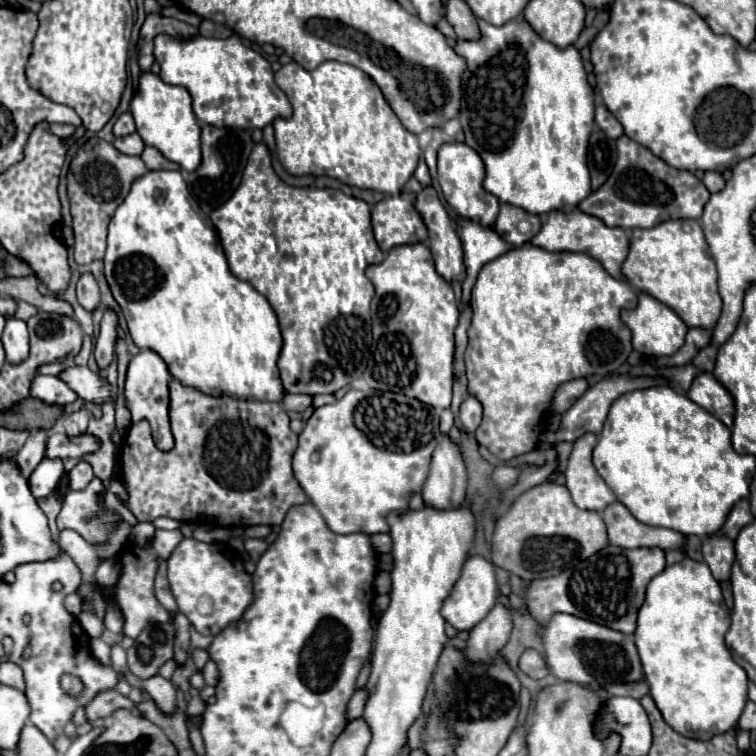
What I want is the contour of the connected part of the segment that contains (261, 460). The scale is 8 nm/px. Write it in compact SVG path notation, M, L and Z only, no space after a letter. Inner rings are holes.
M179 381L179 397L173 401L171 407L171 429L175 435L175 447L171 451L161 451L151 435L149 425L131 425L127 435L121 441L121 485L127 491L127 499L125 499L125 507L139 519L139 521L155 521L157 517L171 517L175 521L183 521L183 523L211 523L211 525L223 525L223 527L249 527L249 525L281 525L287 511L293 505L301 505L307 501L305 493L301 491L297 479L293 477L293 469L291 469L291 457L297 449L297 433L293 433L289 429L289 417L285 413L285 409L279 403L269 403L269 401L241 401L241 399L233 399L233 397L211 397L207 393L201 393L195 387L183 385Z

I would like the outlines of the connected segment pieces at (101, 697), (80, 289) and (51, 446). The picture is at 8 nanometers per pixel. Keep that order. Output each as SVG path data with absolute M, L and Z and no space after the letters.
M105 689L105 691L99 691L95 695L95 699L87 705L87 719L89 721L95 721L95 717L109 717L115 709L131 709L133 707L133 701L127 699L125 695L117 693L115 689Z
M83 275L77 283L77 301L83 309L93 313L95 309L101 307L101 297L99 297L99 287L91 275Z
M51 431L47 437L47 459L65 459L65 457L79 457L85 453L93 453L99 449L99 441L95 437L83 435L81 439L69 439L65 433Z

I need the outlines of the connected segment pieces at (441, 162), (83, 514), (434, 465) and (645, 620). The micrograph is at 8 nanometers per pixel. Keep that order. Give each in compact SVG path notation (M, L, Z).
M457 141L443 143L439 147L437 175L439 175L439 185L443 191L443 197L461 217L477 221L485 227L493 225L493 219L497 217L497 211L499 211L499 199L483 189L485 165L481 163L481 157L477 155L477 151L473 151L467 143L457 143Z
M95 477L91 485L83 491L69 491L63 509L57 517L59 529L73 529L89 543L101 543L105 539L105 523L121 519L119 515L101 511L99 497L105 493L103 483Z
M441 435L433 451L429 477L423 485L423 501L433 507L453 507L463 503L467 491L467 473L459 445L447 435Z
M685 557L683 561L675 563L675 565L667 565L665 571L657 577L651 579L649 587L647 587L647 597L645 597L645 603L643 607L639 609L639 619L637 619L637 631L635 631L635 645L637 645L637 651L639 651L639 657L641 657L641 663L643 663L643 671L645 671L645 679L649 683L649 693L657 705L657 709L661 711L663 719L669 723L671 729L675 729L677 733L685 735L685 731L691 731L691 733L707 733L711 729L717 729L719 733L725 733L725 731L731 731L737 727L739 723L739 717L743 713L743 707L747 703L747 673L741 665L735 663L735 659L731 657L731 651L727 649L725 645L725 635L729 631L729 611L723 603L723 597L721 597L721 587L719 583L713 579L709 567L705 563L699 563L699 561L693 561L689 557Z

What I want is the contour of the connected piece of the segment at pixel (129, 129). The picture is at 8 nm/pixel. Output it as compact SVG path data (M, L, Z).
M127 111L123 115L119 115L119 119L115 121L113 125L113 133L115 137L125 137L125 135L131 135L135 131L135 123L133 123L133 115Z

